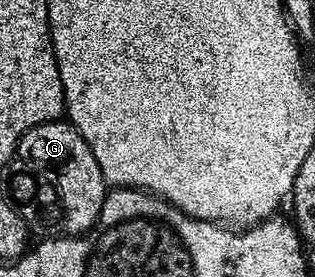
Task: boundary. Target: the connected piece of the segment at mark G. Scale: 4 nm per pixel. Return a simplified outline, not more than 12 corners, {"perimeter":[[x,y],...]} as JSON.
{"perimeter":[[66,120],[40,124],[16,154],[50,174],[67,235],[98,223],[108,183]]}

